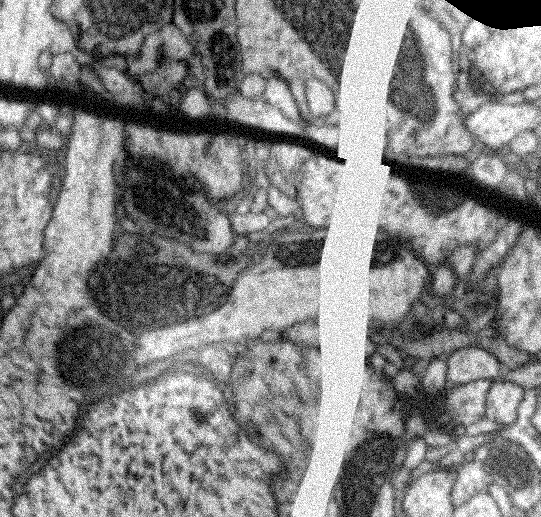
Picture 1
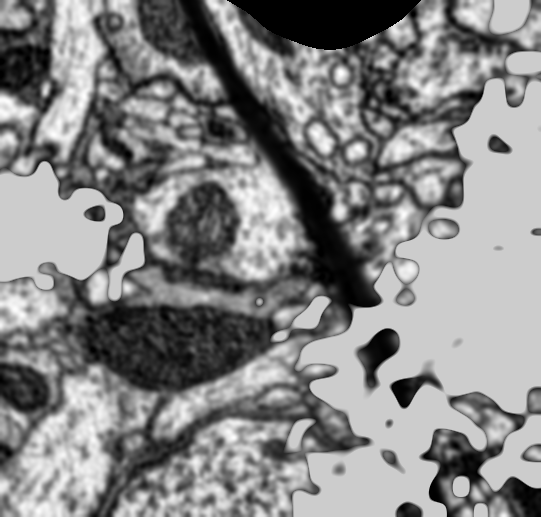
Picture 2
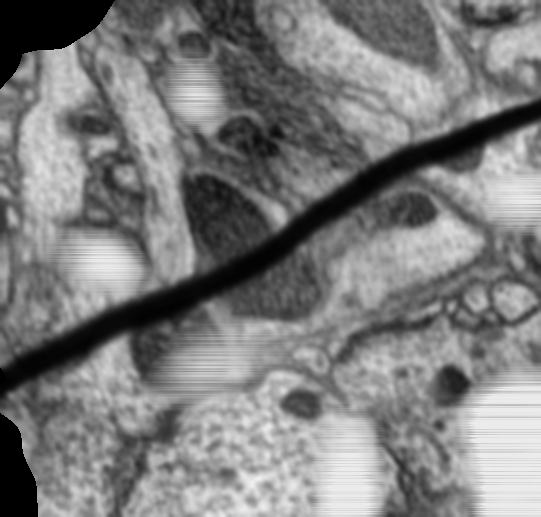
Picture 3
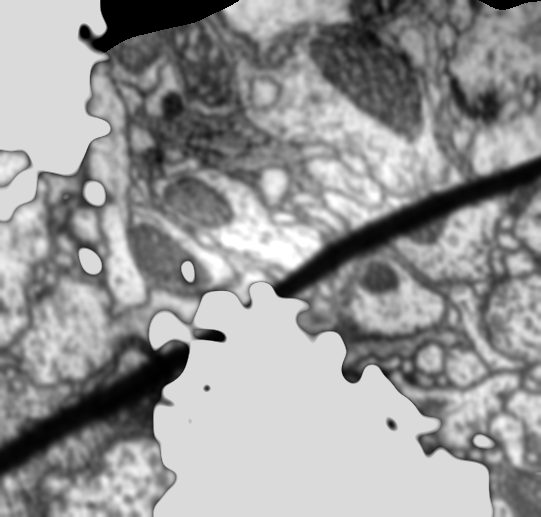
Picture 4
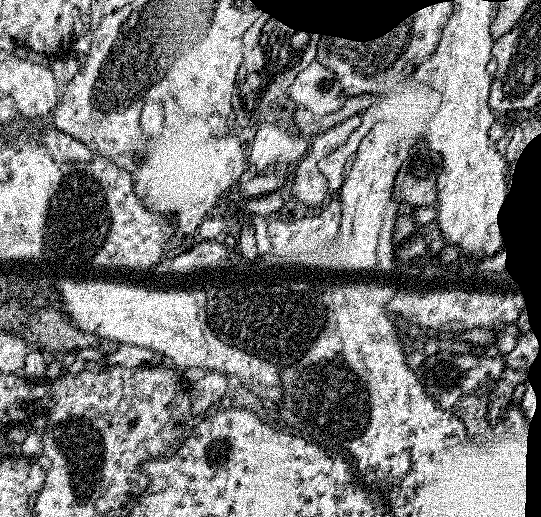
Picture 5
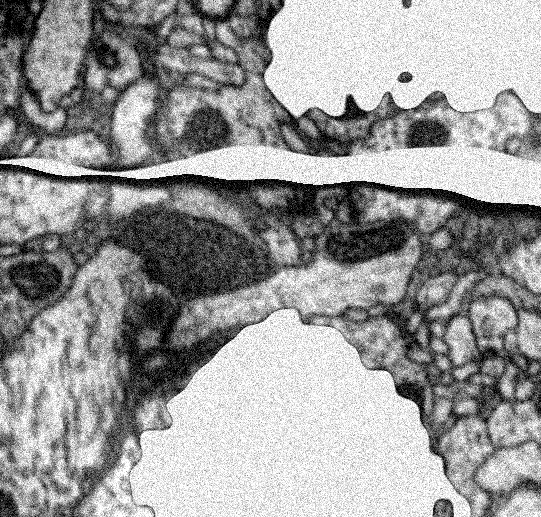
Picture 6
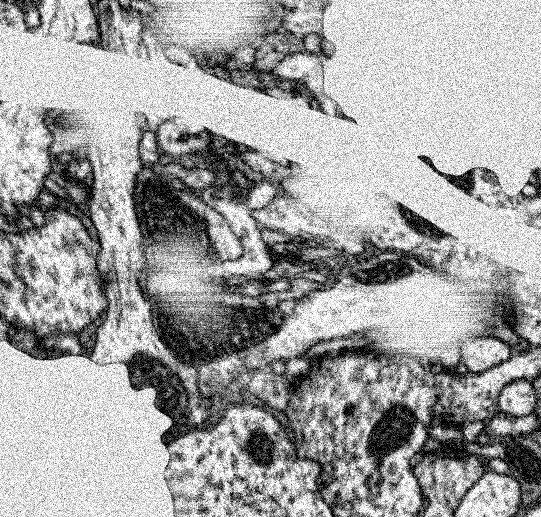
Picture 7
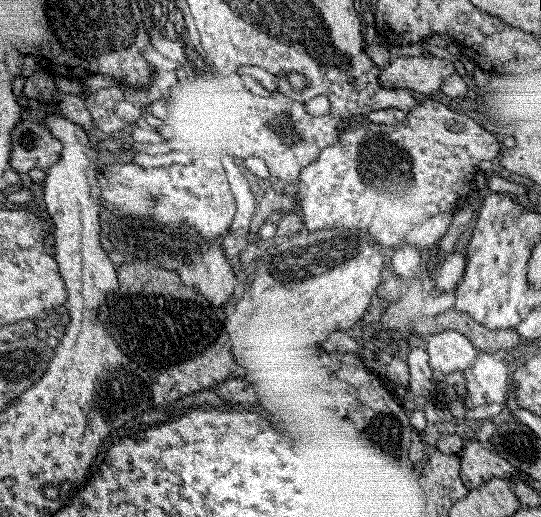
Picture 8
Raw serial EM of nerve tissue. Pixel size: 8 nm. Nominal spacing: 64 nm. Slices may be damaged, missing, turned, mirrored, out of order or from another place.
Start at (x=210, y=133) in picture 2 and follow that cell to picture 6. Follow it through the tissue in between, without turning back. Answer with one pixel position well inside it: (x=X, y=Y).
(x=218, y=53)

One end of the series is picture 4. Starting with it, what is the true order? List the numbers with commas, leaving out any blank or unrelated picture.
4, 3, 7, 5, 1, 8, 6, 2

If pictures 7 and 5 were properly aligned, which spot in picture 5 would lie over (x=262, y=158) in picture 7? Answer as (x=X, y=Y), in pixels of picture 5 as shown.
(x=237, y=205)

